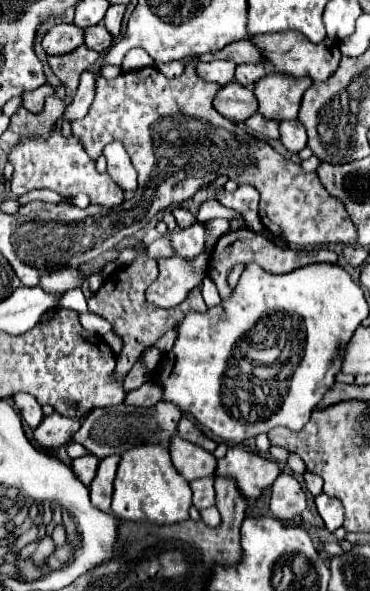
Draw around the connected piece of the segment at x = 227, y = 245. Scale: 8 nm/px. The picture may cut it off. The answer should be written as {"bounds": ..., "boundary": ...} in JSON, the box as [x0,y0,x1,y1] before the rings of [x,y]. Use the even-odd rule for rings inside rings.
{"bounds":[209,230,337,298],"boundary":[[[237,230],[237,232],[227,232],[223,234],[217,244],[213,246],[211,250],[211,260],[209,260],[209,278],[215,282],[221,298],[227,298],[233,288],[227,284],[227,276],[231,272],[231,268],[237,264],[237,262],[243,262],[243,264],[251,264],[251,262],[257,262],[259,266],[263,266],[265,270],[273,272],[273,274],[287,274],[291,270],[297,270],[301,266],[307,266],[307,264],[315,264],[315,262],[329,262],[329,264],[337,264],[337,254],[333,250],[327,250],[327,248],[313,248],[313,250],[291,250],[291,248],[279,248],[275,246],[275,242],[271,242],[269,238],[265,238],[263,234],[257,234],[253,230]]]}

